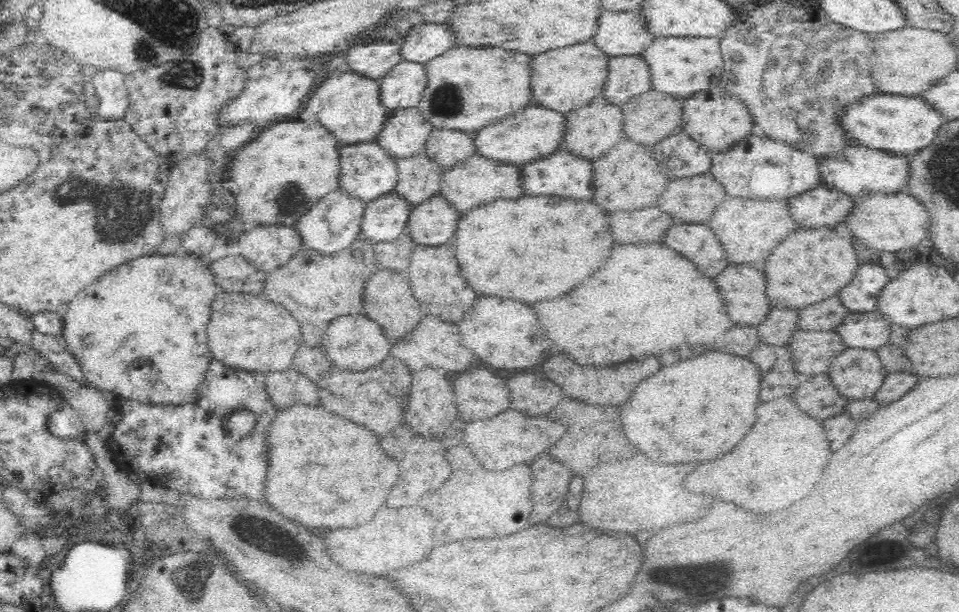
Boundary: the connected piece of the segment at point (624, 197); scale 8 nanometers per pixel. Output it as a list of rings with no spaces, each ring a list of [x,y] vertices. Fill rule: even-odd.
[[[620,140],[604,156],[592,160],[596,204],[602,204],[602,208],[646,208],[646,204],[654,204],[654,200],[658,200],[662,188],[666,188],[668,176],[646,148],[649,147],[640,146],[632,140]]]

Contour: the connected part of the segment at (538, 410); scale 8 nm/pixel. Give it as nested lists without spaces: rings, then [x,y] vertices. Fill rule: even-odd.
[[[522,374],[522,376],[516,376],[516,378],[510,378],[506,380],[506,386],[510,390],[510,396],[512,396],[512,408],[526,416],[540,416],[540,414],[546,414],[548,410],[552,410],[558,402],[560,402],[560,388],[550,382],[550,380],[544,380],[544,378],[536,378],[534,374]]]

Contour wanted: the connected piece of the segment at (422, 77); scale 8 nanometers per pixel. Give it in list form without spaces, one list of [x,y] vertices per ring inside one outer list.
[[[404,60],[395,64],[381,80],[380,104],[389,112],[416,107],[427,85],[425,66]]]

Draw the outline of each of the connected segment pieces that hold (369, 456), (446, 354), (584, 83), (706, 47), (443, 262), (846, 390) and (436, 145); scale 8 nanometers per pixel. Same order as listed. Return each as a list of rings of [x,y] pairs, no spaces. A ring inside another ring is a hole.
[[[294,404],[280,410],[266,432],[266,446],[268,470],[264,480],[264,498],[274,510],[314,528],[352,528],[368,522],[384,504],[398,478],[398,464],[394,464],[392,458],[386,458],[378,444],[378,436],[360,424],[332,416],[324,408],[316,406]]]
[[[426,316],[426,318],[422,318],[422,322],[416,326],[416,330],[412,334],[404,336],[400,342],[396,342],[390,348],[390,356],[402,360],[412,372],[424,370],[428,366],[440,368],[440,370],[446,370],[446,372],[458,372],[458,370],[464,370],[464,366],[470,364],[472,354],[454,354],[454,352],[460,352],[456,344],[458,344],[456,326],[444,324],[434,316]]]
[[[572,44],[556,50],[548,50],[532,56],[532,82],[530,82],[530,106],[544,106],[558,112],[570,112],[588,104],[592,98],[600,96],[607,74],[608,56],[602,56],[594,44]]]
[[[718,36],[655,37],[640,55],[650,70],[652,90],[674,94],[676,98],[688,98],[690,94],[720,82],[723,58]]]
[[[418,246],[410,258],[408,266],[408,282],[420,304],[420,310],[426,314],[434,314],[444,322],[456,322],[464,316],[464,312],[474,304],[476,294],[468,288],[468,284],[458,276],[458,264],[454,264],[454,246]]]
[[[846,347],[831,360],[826,372],[832,386],[850,399],[872,398],[886,374],[883,368],[876,368],[875,349],[860,349],[860,352],[868,354],[868,360],[862,358],[866,354],[860,354],[860,368],[854,364],[854,347]]]
[[[440,129],[430,133],[423,152],[443,171],[451,169],[453,164],[474,154],[472,136],[466,132]]]

